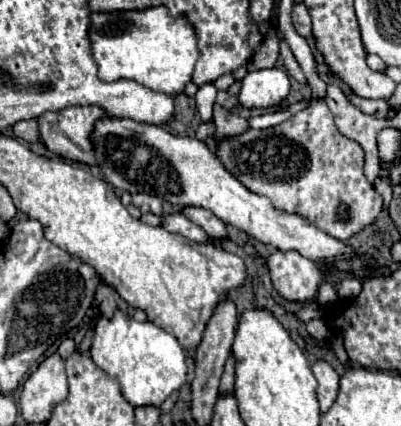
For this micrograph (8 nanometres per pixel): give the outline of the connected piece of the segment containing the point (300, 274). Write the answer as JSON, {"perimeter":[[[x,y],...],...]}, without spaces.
{"perimeter":[[[275,250],[267,258],[267,266],[273,286],[283,298],[305,302],[317,294],[321,272],[309,258],[303,258],[299,252]]]}

